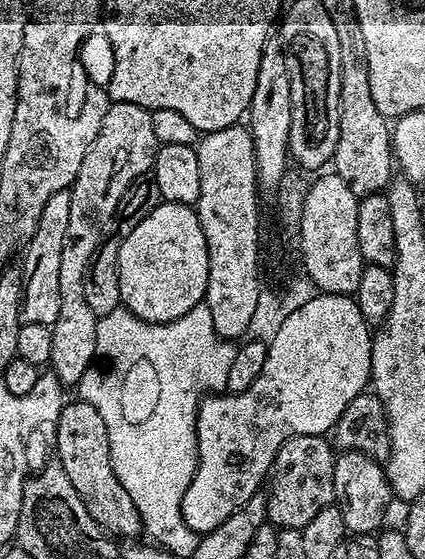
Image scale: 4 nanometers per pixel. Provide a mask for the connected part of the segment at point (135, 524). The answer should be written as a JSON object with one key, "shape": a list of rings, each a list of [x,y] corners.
{"shape":[[[81,399],[63,404],[62,414],[56,426],[58,432],[57,464],[64,467],[64,475],[76,487],[76,495],[80,495],[80,503],[92,515],[92,519],[107,535],[115,539],[134,537],[143,532],[140,511],[136,511],[136,503],[132,503],[132,495],[124,491],[124,487],[116,479],[116,471],[112,467],[110,448],[108,447],[108,431],[104,427],[104,419],[89,403]]]}

